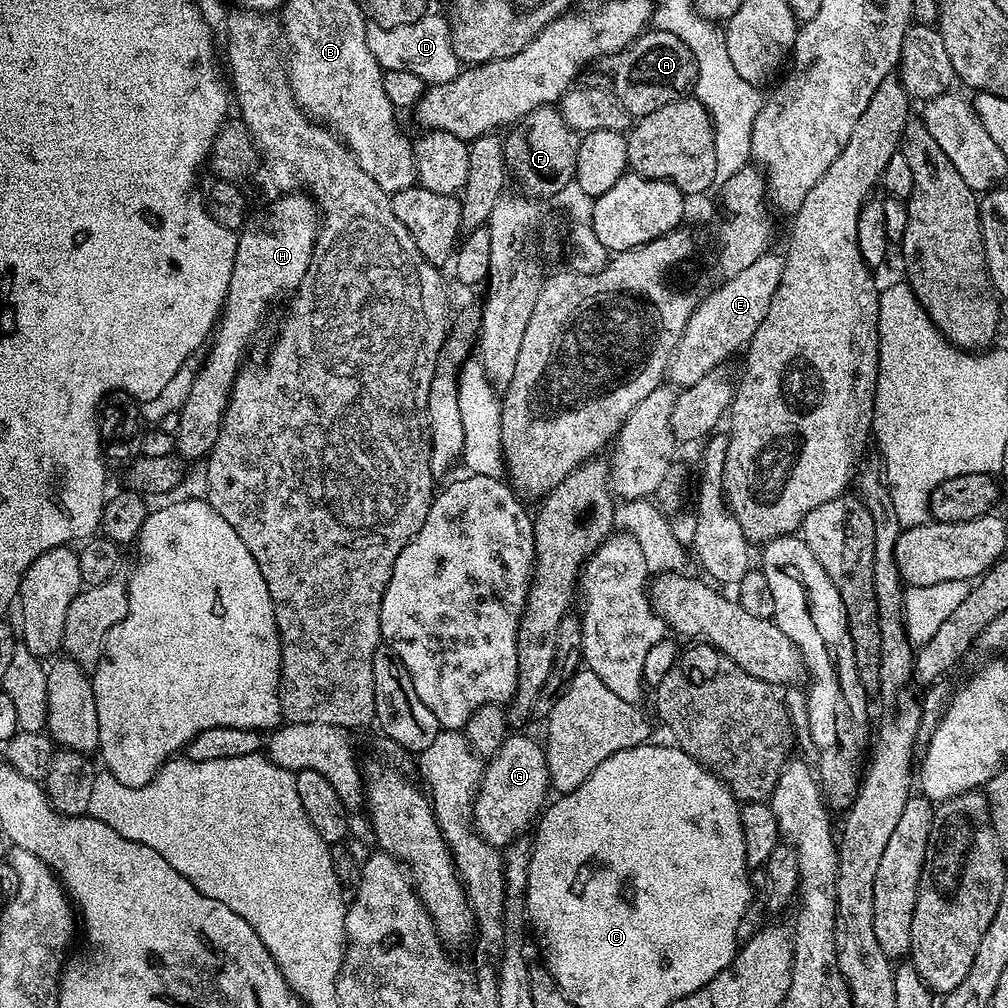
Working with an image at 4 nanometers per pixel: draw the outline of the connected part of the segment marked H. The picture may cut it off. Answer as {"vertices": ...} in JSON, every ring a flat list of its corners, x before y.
{"vertices":[[300,190,277,197,256,217,252,216,236,237,234,270,230,274,228,297,224,299,211,337,208,357,201,368,195,369,189,397,179,409,180,421,174,433,174,452,184,462,203,461,212,451,220,426,224,423,224,411,228,409,228,398,232,384,236,381,236,373,245,363,244,355,252,339,259,334,260,323,268,307,283,292,288,294,295,290,310,266,318,231,318,209,312,197]]}

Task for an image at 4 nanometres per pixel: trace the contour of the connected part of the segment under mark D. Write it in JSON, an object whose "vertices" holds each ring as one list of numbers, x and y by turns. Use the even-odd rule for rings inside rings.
{"vertices":[[426,14,418,18,418,22,410,22,406,26,383,28,381,24,368,24,368,45,379,62,381,69,393,72,406,70,410,74,418,74,425,85,450,82,462,71,462,61,452,49,452,29,443,15]]}

